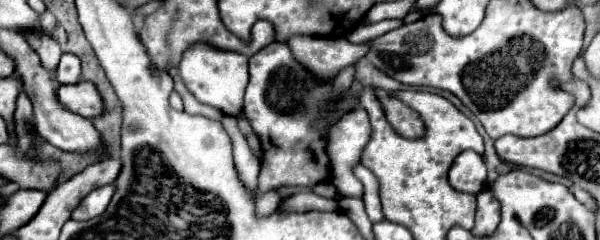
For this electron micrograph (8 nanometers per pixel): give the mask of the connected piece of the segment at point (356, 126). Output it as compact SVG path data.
M364 109L346 113L330 131L328 155L332 161L332 183L336 183L336 167L352 167L352 197L362 197L362 183L354 175L362 149L370 141L370 119Z

